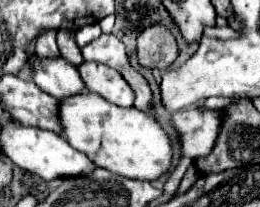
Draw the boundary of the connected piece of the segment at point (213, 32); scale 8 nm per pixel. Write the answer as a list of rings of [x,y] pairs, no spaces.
[[[230,26],[226,27],[205,27],[203,31],[204,36],[210,38],[220,39],[234,39],[238,36],[238,32],[232,29]]]

